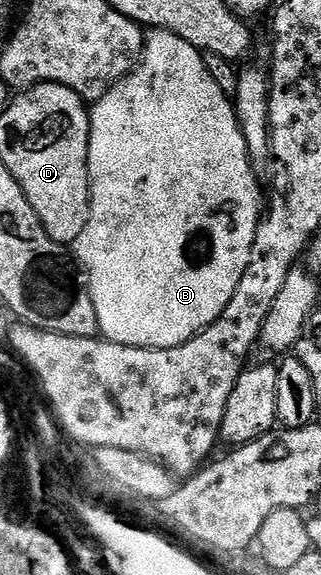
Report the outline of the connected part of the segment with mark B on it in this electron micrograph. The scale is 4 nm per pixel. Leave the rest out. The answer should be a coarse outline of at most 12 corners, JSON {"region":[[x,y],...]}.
{"region":[[203,53],[90,109],[73,256],[113,344],[221,318],[261,219]]}

